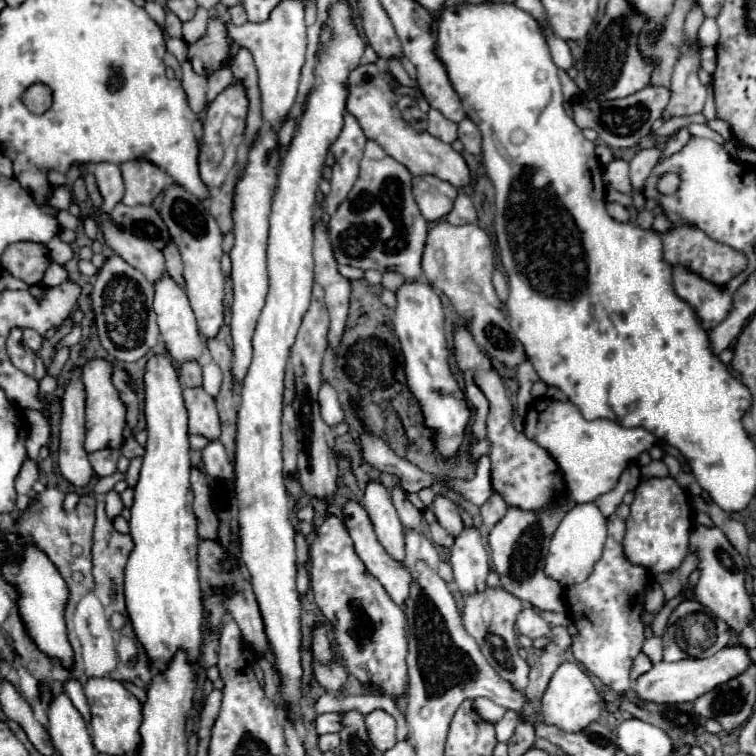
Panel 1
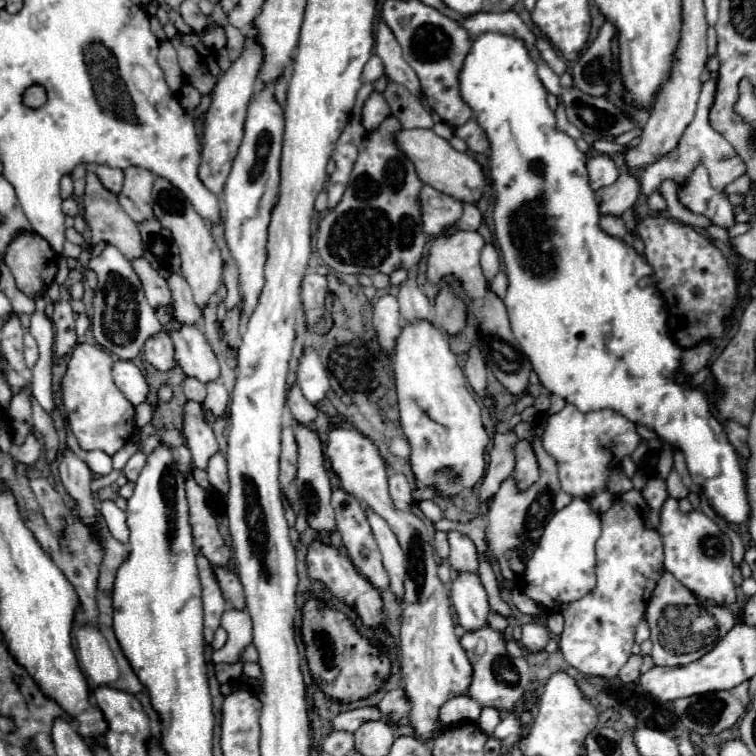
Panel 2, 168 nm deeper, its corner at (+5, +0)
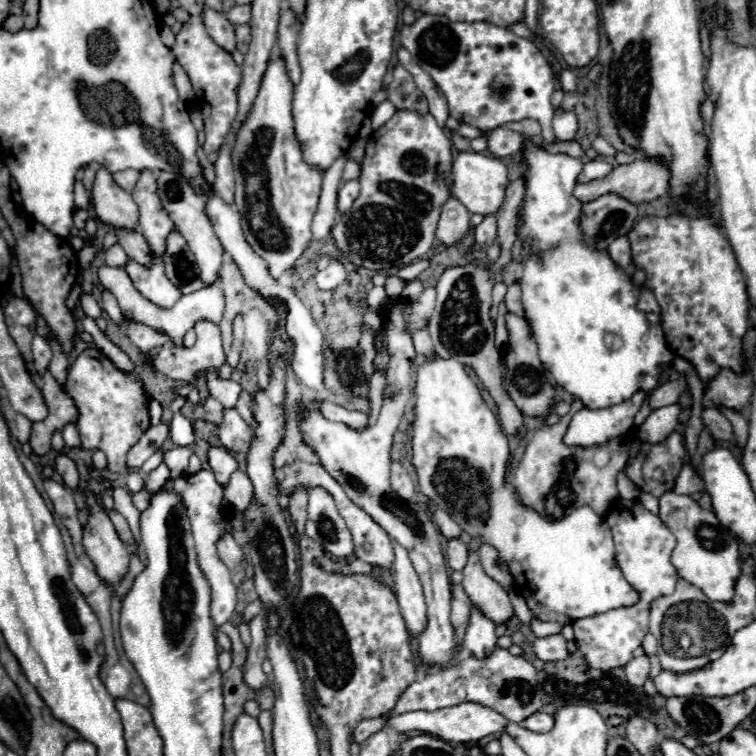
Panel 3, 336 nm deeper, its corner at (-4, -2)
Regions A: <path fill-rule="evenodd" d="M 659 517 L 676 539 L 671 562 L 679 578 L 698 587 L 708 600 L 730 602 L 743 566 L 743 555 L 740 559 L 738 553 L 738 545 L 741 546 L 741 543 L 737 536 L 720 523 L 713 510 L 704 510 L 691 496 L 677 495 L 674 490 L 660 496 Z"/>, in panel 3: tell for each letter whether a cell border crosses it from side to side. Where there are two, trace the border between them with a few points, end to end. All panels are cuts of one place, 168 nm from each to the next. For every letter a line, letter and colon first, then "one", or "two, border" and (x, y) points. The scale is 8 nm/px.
A: one

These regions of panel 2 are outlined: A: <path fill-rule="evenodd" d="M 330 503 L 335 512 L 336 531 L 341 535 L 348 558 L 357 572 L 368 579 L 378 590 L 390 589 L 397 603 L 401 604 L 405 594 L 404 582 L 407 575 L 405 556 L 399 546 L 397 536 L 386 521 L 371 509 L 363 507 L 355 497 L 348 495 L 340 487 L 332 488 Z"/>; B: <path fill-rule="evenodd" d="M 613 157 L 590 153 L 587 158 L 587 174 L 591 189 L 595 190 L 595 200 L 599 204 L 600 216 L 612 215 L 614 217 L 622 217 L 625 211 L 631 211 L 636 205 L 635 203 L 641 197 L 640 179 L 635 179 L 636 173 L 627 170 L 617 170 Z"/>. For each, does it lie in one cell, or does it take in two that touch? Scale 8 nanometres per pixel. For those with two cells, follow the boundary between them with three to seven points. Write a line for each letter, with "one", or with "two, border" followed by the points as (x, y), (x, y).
A: two, border (366, 508), (365, 514), (381, 555), (381, 564), (389, 577), (388, 588)
B: two, border (621, 171), (613, 184), (608, 184), (595, 190)

